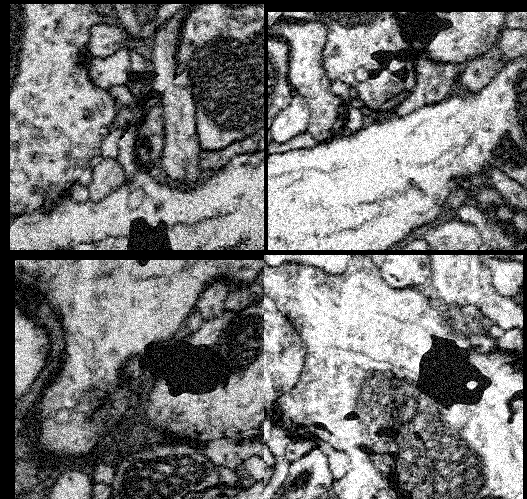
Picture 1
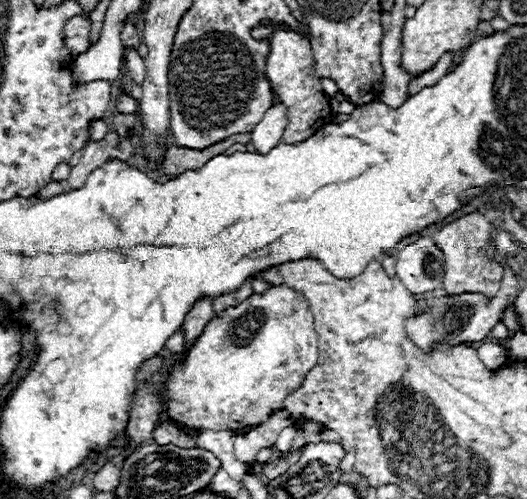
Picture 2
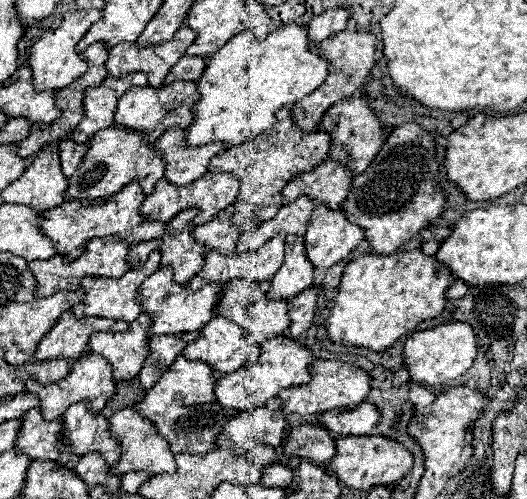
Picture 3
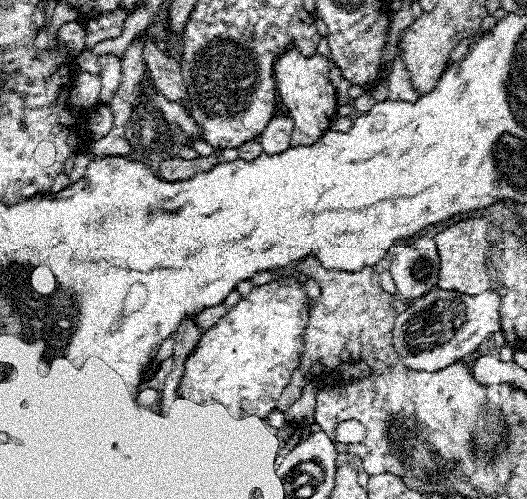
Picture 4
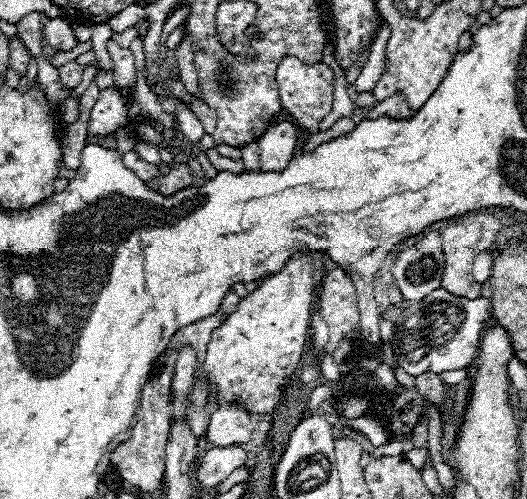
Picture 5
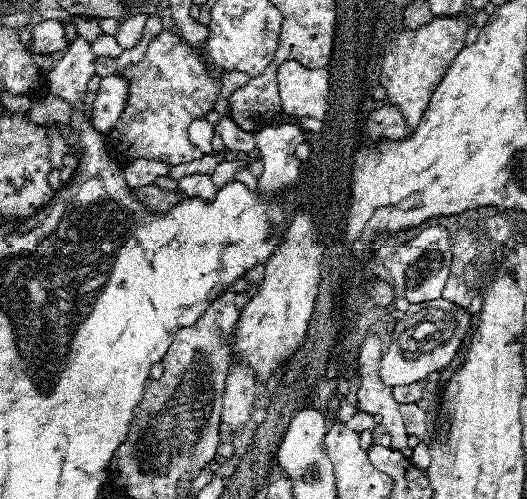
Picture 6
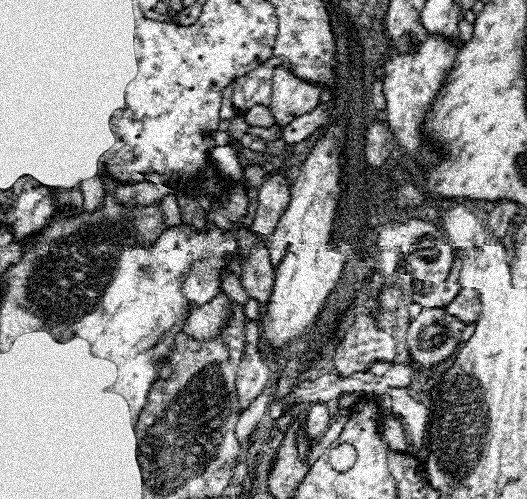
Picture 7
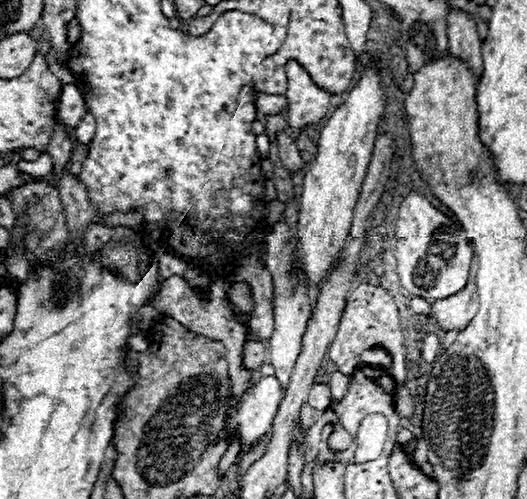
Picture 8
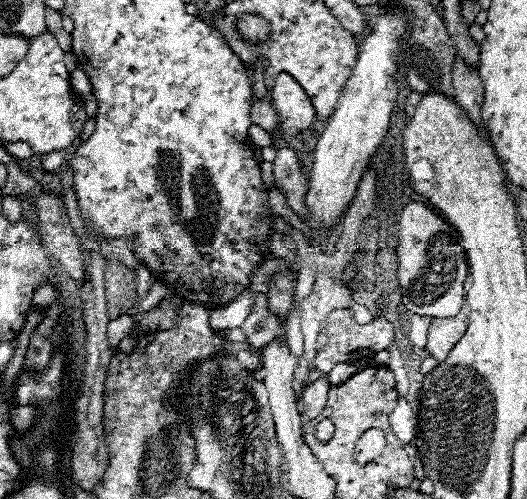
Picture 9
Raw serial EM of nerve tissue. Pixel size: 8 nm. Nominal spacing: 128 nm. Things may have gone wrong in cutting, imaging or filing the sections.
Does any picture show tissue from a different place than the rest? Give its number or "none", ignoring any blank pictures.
3

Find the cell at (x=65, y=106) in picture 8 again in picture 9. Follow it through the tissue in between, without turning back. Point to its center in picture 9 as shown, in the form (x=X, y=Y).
(x=82, y=88)

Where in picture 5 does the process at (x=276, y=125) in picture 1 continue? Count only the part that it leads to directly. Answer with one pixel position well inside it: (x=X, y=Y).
(x=278, y=143)

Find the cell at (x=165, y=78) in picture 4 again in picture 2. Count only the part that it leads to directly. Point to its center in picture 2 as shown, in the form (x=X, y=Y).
(x=129, y=34)

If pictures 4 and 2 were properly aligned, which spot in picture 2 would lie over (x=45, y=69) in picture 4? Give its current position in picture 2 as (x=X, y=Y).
(x=36, y=70)

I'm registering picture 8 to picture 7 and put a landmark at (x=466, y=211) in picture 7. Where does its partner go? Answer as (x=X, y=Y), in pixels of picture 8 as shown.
(x=482, y=202)

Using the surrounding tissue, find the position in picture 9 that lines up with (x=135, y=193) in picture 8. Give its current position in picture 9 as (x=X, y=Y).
(x=142, y=182)

